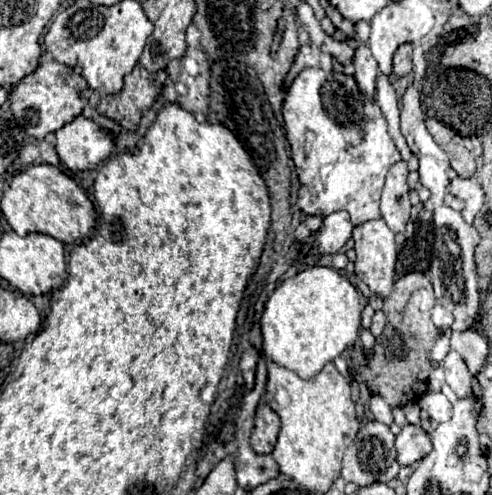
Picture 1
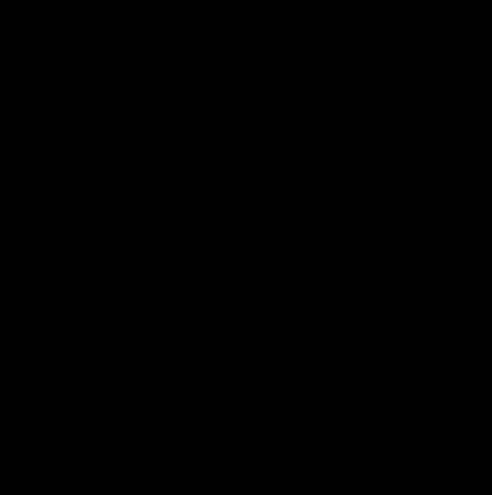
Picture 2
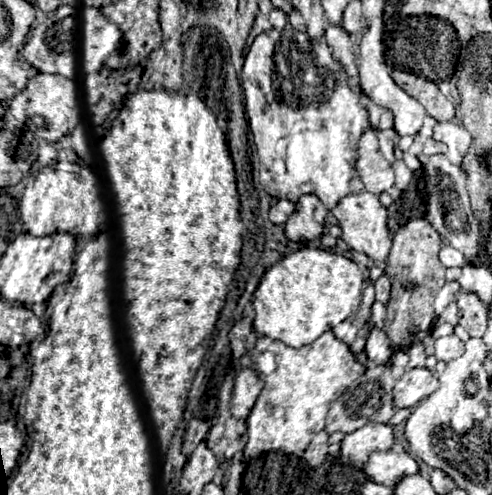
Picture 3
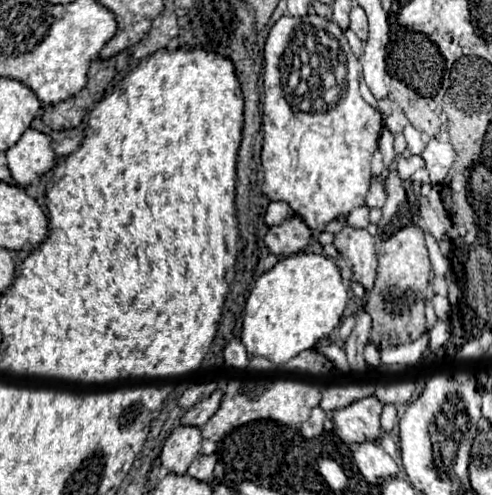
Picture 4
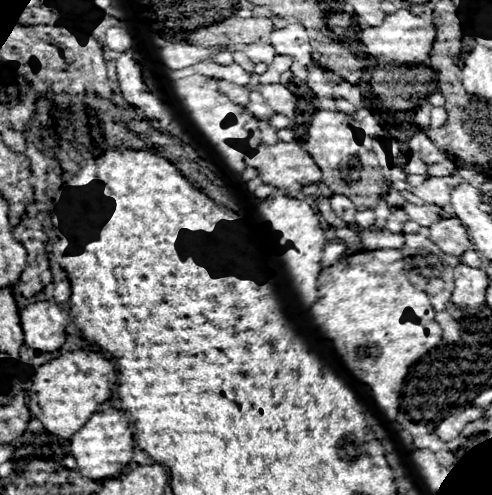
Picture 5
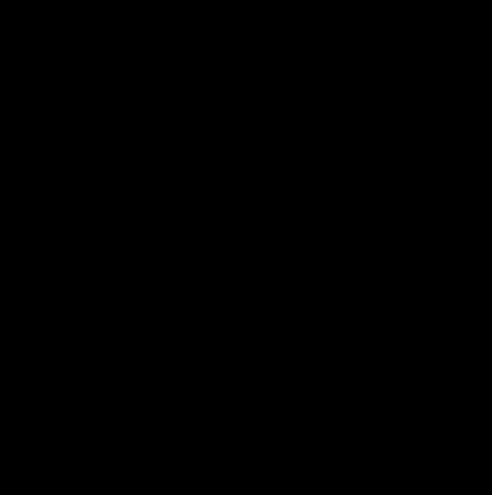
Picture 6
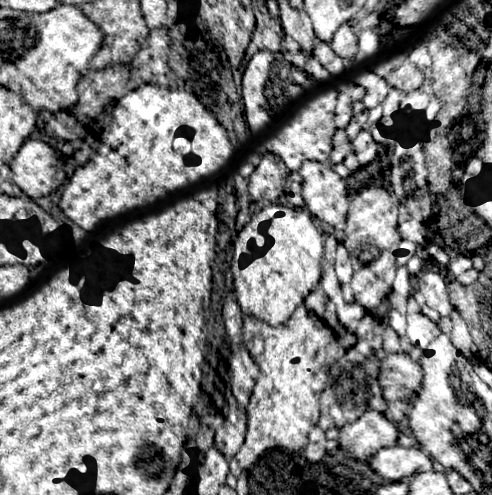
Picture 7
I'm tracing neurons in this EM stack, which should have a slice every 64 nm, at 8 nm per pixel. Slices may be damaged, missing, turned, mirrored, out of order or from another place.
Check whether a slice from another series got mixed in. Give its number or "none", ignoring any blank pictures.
none

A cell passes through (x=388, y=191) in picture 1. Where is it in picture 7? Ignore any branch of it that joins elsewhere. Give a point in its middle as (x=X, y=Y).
(x=341, y=147)

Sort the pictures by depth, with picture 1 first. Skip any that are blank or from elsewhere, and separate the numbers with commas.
1, 3, 7, 5, 4

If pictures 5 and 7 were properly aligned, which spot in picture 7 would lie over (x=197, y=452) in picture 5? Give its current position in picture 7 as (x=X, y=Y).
(x=26, y=329)

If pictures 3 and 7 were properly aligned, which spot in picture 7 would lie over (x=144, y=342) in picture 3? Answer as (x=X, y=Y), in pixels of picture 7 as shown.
(x=157, y=321)

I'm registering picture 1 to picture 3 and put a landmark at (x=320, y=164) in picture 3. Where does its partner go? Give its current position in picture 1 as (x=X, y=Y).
(x=357, y=192)

